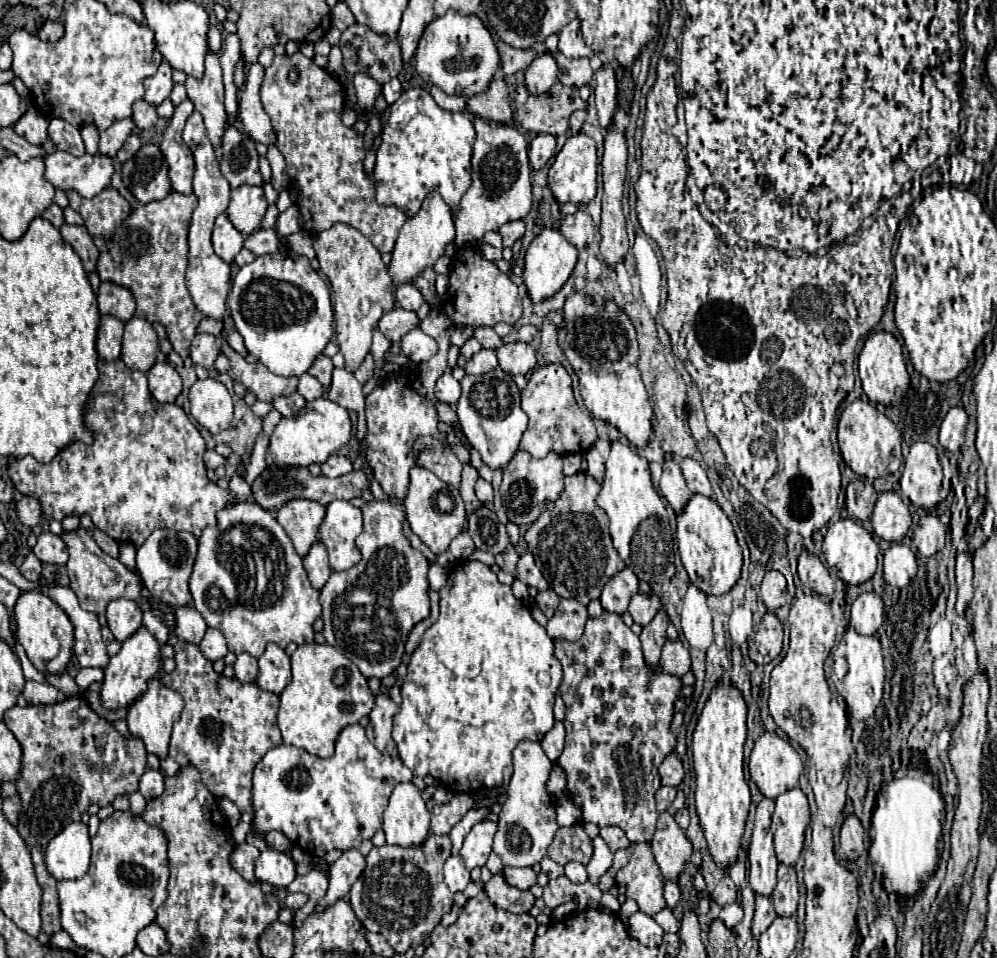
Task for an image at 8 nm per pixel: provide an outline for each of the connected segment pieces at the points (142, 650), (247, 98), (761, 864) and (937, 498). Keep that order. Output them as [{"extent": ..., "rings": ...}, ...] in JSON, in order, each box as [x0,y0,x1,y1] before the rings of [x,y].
[{"extent":[100,626,162,710],"rings":[[[140,626],[128,640],[122,642],[122,650],[110,658],[106,670],[104,670],[104,682],[102,682],[102,690],[100,690],[100,698],[102,704],[106,708],[118,710],[118,708],[126,708],[130,706],[144,690],[146,690],[146,682],[160,670],[162,666],[162,654],[160,654],[160,642],[156,640],[156,636],[152,632],[148,632],[144,626]]]},{"extent":[240,64,274,144],"rings":[[[252,64],[246,74],[244,90],[240,96],[240,116],[244,122],[246,132],[252,136],[252,140],[262,142],[262,144],[272,144],[274,142],[274,132],[270,126],[270,118],[264,112],[264,106],[260,102],[260,84],[264,78],[264,68],[262,64]]]},{"extent":[748,798,776,896],"rings":[[[762,798],[756,808],[754,818],[754,834],[748,848],[748,882],[754,892],[770,896],[776,886],[776,852],[772,846],[772,834],[770,834],[770,818],[774,812],[774,800]]]},{"extent":[900,442,956,510],"rings":[[[916,442],[910,446],[910,454],[903,464],[900,489],[910,498],[914,506],[931,510],[942,502],[951,490],[951,478],[956,470],[952,471],[950,466],[949,459],[944,454],[940,454],[932,444]]]}]

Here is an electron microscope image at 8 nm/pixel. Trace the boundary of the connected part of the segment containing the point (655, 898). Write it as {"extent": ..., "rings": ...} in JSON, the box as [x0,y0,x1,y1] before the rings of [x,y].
{"extent":[616,842,666,916],"rings":[[[648,842],[630,848],[632,848],[630,862],[616,874],[616,882],[620,886],[626,886],[626,898],[636,900],[644,914],[654,916],[666,908],[662,896],[664,878],[654,862],[654,854]]]}

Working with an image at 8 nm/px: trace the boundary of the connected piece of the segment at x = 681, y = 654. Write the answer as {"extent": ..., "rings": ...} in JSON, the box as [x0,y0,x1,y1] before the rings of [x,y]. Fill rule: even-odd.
{"extent":[660,640,690,676],"rings":[[[666,640],[664,648],[662,648],[660,666],[664,666],[664,670],[668,670],[670,674],[684,676],[690,670],[688,648],[684,648],[684,644],[680,640]]]}

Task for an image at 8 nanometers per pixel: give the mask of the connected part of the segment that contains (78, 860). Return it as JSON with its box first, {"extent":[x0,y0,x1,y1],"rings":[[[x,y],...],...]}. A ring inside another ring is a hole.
{"extent":[44,822,90,880],"rings":[[[84,822],[68,824],[46,848],[44,862],[56,880],[76,880],[88,872],[90,836]]]}

